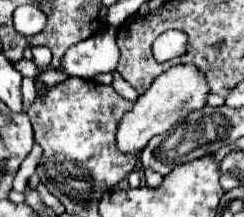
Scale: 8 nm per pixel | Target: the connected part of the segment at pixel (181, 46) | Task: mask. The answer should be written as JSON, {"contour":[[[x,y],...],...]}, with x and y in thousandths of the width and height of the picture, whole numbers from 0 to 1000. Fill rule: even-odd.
{"contour":[[[676,143],[627,198],[635,263],[742,263],[766,244],[766,161],[742,143]]]}

